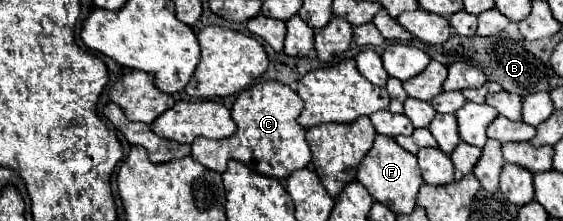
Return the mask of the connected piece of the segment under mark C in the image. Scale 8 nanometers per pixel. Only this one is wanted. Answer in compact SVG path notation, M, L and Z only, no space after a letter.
M256 82L238 94L232 106L232 120L236 122L236 132L224 140L196 138L192 142L192 158L202 166L224 172L228 160L238 160L262 176L288 178L290 172L308 166L310 146L306 142L306 130L296 122L304 108L302 98L290 90L290 86L280 82Z

